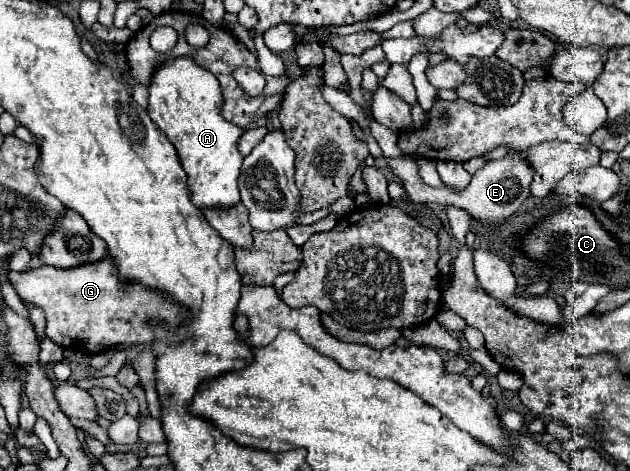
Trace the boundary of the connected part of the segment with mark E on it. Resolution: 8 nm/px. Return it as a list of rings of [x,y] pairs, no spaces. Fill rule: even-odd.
[[[509,152],[501,160],[487,162],[473,176],[471,184],[463,192],[453,192],[449,188],[431,188],[431,186],[427,186],[419,178],[418,166],[410,157],[386,159],[386,162],[393,173],[403,180],[407,202],[415,202],[415,204],[435,202],[435,204],[443,204],[443,206],[457,206],[457,208],[469,212],[475,220],[479,220],[483,224],[505,220],[505,218],[513,216],[519,210],[519,206],[527,200],[529,184],[533,180],[533,170],[529,170],[529,166],[525,166],[525,160],[517,152]]]

